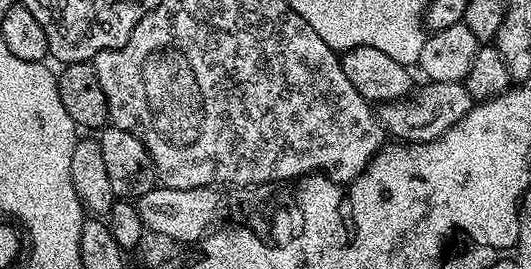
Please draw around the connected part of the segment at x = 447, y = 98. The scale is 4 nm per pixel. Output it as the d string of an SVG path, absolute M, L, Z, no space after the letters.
M427 82L424 88L414 93L413 98L401 100L389 100L380 103L377 108L379 121L384 129L391 132L396 141L410 144L427 144L430 140L436 140L445 130L449 130L473 107L473 101L469 90L463 83L457 82Z

